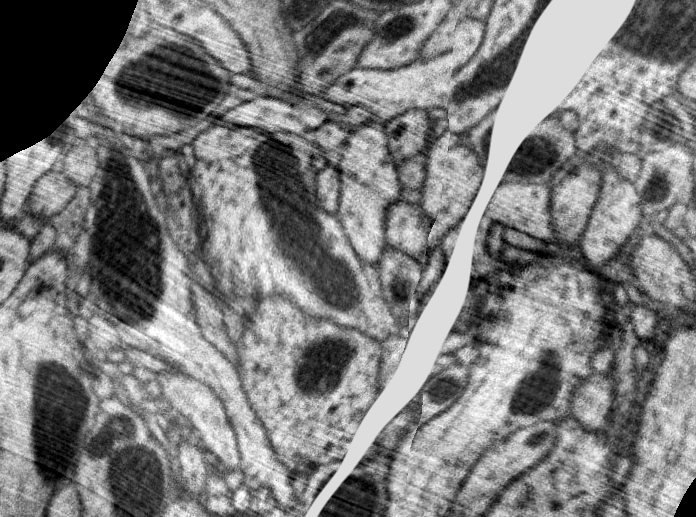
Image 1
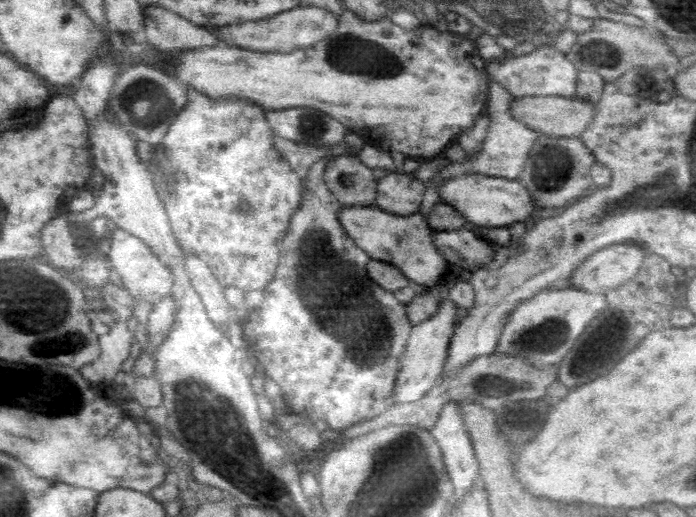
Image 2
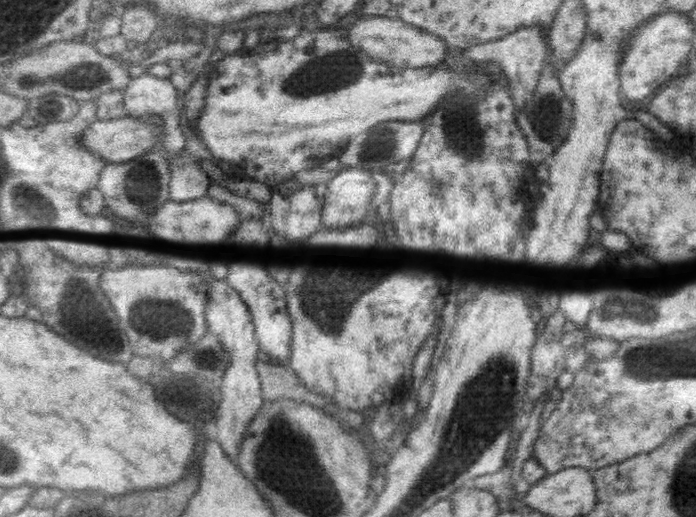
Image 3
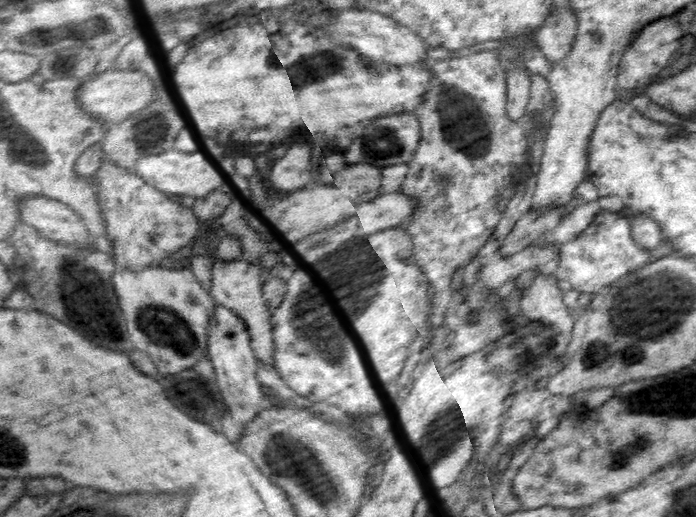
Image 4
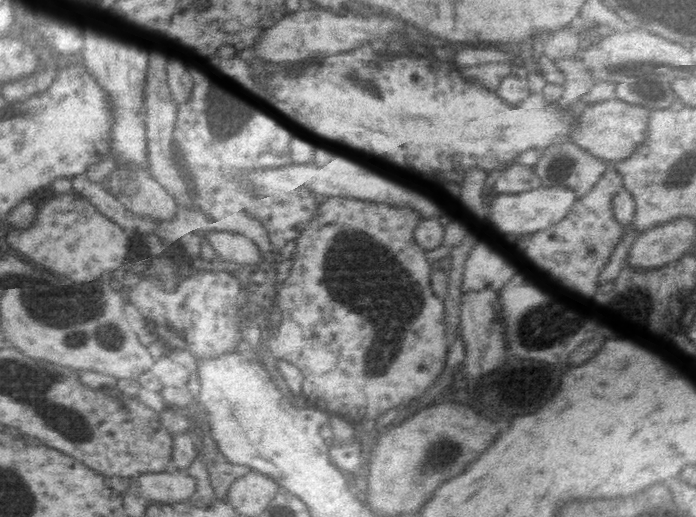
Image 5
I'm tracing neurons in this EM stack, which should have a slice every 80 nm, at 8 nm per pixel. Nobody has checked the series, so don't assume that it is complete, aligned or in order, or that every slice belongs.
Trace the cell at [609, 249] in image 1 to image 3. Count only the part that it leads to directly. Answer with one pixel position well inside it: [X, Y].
[145, 95]

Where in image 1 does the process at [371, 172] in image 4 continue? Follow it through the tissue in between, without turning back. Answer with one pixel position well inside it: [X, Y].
[401, 279]

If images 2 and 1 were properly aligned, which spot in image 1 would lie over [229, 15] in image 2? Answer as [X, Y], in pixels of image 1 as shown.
[494, 511]

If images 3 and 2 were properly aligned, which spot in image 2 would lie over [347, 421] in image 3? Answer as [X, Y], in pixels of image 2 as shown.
[348, 438]

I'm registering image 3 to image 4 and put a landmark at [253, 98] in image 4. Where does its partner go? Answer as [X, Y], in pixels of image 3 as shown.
[267, 127]

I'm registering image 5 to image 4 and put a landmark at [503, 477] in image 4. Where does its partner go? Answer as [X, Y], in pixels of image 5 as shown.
[184, 440]

